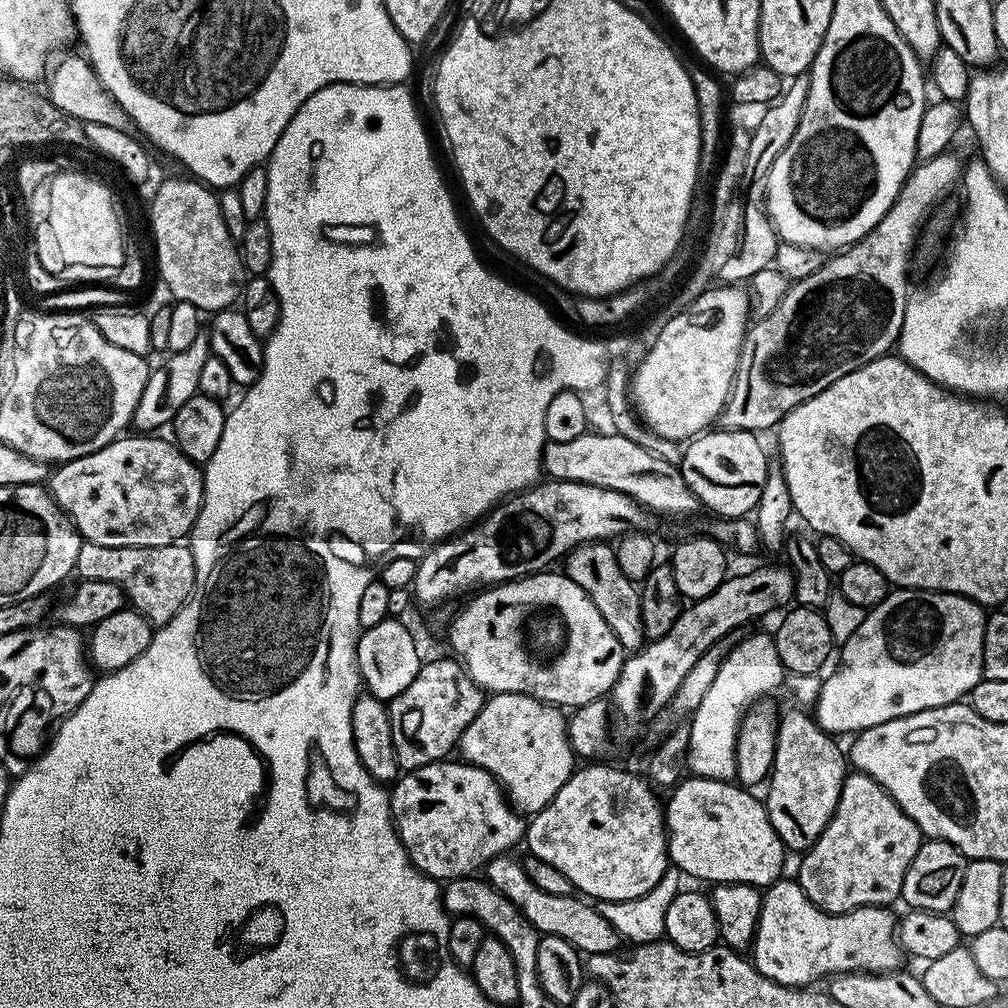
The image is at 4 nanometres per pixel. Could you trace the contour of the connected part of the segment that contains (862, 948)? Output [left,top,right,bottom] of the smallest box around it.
[750,878,902,988]

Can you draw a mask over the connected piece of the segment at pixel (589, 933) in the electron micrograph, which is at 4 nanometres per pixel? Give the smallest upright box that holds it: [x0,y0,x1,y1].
[500,854,622,956]

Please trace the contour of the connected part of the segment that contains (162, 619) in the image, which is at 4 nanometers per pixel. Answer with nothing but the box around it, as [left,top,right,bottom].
[74,542,196,626]

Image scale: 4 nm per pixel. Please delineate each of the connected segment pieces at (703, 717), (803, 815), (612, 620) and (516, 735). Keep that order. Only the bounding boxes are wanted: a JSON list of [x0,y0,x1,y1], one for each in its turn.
[[686,632,782,781],[766,707,846,854],[566,541,646,653],[458,692,578,814]]

